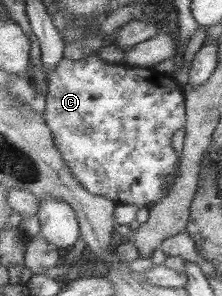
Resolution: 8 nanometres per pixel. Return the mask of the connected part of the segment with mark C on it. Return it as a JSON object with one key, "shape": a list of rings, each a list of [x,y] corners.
{"shape":[[[95,53],[80,60],[64,59],[51,72],[45,117],[57,145],[77,179],[91,192],[120,204],[152,208],[169,193],[167,180],[180,172],[181,157],[173,145],[179,129],[187,127],[186,88],[174,75],[155,68],[130,67],[109,62]]]}

